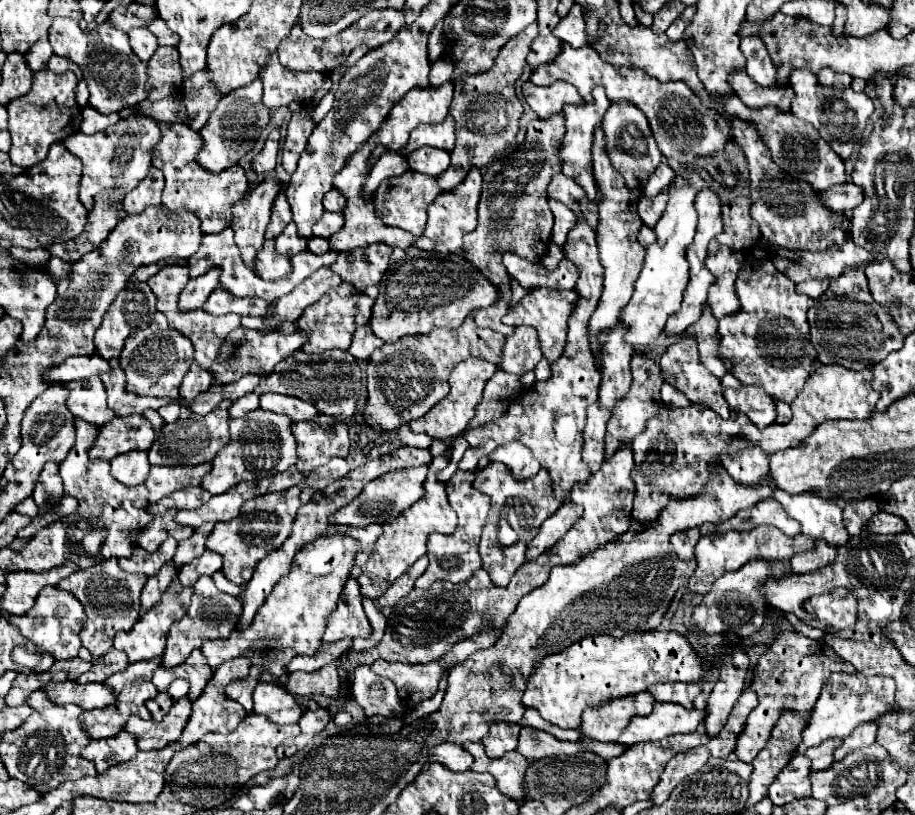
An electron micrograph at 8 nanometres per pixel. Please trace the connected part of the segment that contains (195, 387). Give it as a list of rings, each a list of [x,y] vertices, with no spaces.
[[[193,362],[189,372],[185,374],[181,386],[179,386],[179,394],[185,400],[185,408],[187,408],[187,404],[191,404],[191,400],[195,400],[209,386],[211,386],[211,374],[205,368],[201,368],[199,364]]]

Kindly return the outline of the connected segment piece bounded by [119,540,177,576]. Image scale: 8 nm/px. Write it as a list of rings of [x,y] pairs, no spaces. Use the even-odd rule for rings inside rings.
[[[165,540],[161,544],[161,548],[153,554],[145,552],[143,548],[135,548],[133,554],[129,558],[119,558],[119,568],[123,568],[125,572],[139,572],[139,574],[155,574],[159,572],[159,568],[173,558],[175,554],[175,548],[177,548],[177,542],[175,540]]]

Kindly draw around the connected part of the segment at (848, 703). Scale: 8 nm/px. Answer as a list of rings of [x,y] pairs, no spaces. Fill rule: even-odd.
[[[835,672],[827,678],[827,684],[823,684],[823,690],[819,694],[819,700],[815,702],[811,722],[803,732],[803,742],[799,744],[797,754],[803,754],[811,746],[817,746],[831,736],[845,738],[859,724],[869,722],[869,720],[877,720],[881,714],[891,712],[895,708],[899,708],[899,706],[895,702],[895,682],[891,678],[879,678],[879,676],[867,678],[859,672],[855,672],[855,674]]]

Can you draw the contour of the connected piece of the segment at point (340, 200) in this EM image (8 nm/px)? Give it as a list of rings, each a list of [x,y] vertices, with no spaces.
[[[333,188],[333,190],[327,192],[327,196],[323,198],[323,208],[325,208],[327,212],[343,212],[343,208],[345,208],[345,196],[343,196],[337,188]]]

